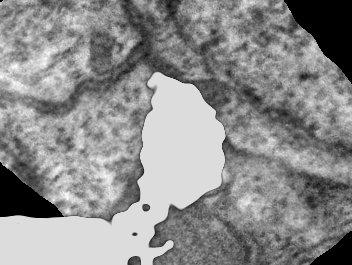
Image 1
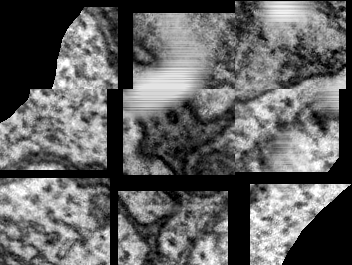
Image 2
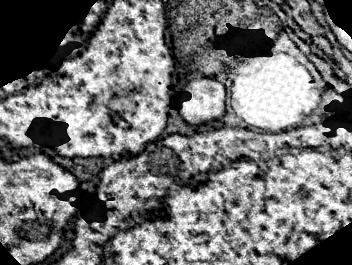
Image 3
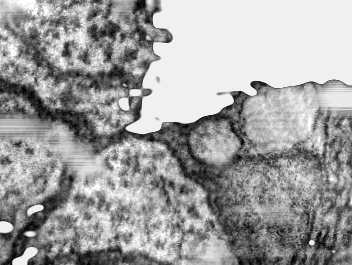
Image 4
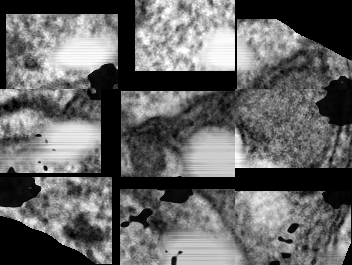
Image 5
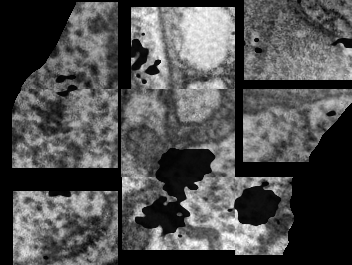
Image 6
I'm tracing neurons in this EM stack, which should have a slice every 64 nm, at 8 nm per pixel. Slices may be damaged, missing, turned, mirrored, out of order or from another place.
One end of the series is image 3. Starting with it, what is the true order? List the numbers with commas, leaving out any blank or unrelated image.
3, 4, 6, 5, 1, 2

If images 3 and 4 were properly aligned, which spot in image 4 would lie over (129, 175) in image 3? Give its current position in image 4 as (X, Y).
(112, 123)

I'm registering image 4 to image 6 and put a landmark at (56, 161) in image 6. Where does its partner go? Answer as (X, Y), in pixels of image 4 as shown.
(99, 20)

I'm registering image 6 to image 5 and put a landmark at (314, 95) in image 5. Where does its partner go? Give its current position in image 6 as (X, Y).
(299, 41)

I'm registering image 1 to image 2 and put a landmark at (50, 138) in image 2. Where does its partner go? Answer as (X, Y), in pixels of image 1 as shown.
(59, 130)

